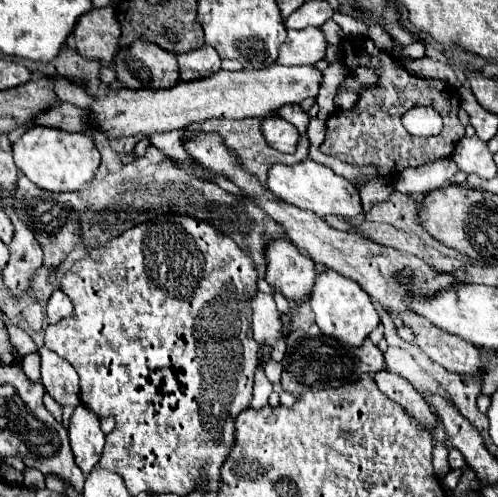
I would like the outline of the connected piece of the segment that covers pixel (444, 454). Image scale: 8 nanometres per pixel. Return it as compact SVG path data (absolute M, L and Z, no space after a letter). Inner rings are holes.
M436 442L433 449L432 464L437 478L448 474L448 470L450 470L450 466L448 466L448 448L446 448L444 442Z

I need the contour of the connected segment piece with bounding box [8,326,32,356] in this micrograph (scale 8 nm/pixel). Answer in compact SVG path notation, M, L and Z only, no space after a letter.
M8 326L8 332L10 332L10 338L12 338L12 344L16 346L16 352L20 356L24 356L24 350L30 350L32 338L22 328L16 328L16 326Z

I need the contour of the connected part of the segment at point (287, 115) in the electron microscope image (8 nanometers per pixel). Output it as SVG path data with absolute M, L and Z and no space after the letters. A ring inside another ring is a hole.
M282 106L282 110L278 110L278 116L292 122L300 134L306 134L308 130L308 114L300 108L300 106Z

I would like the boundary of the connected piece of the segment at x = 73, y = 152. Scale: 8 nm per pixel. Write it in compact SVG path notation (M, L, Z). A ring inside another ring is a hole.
M34 126L16 140L14 162L18 170L42 190L76 192L94 178L100 166L100 152L96 150L92 136L88 134L72 134L46 126Z

